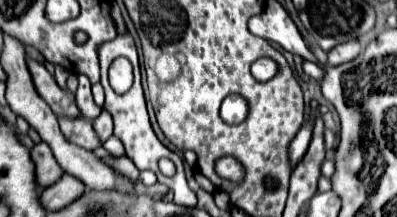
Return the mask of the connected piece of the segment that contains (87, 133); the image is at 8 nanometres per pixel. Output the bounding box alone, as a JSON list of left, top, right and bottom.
[60,118,102,150]

